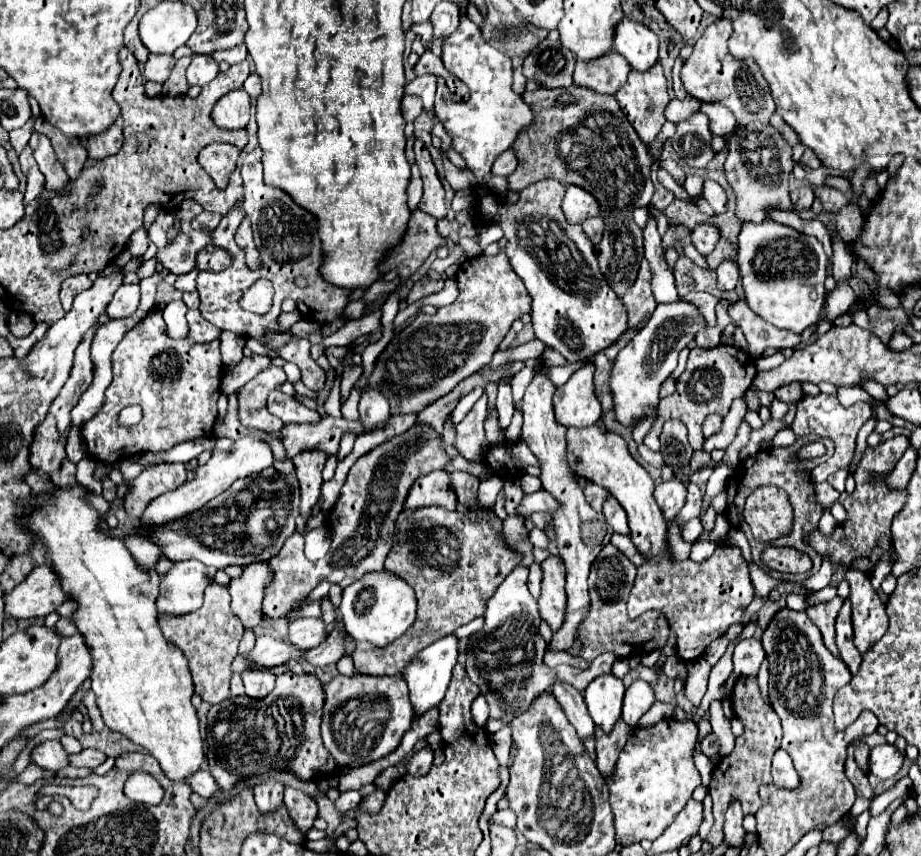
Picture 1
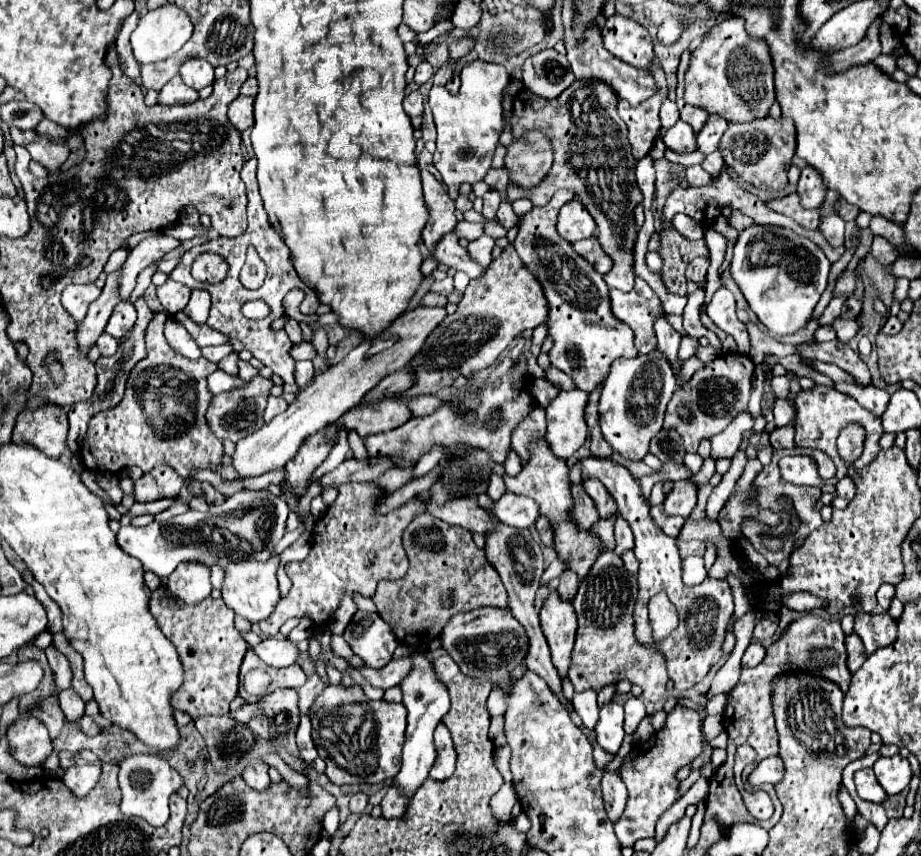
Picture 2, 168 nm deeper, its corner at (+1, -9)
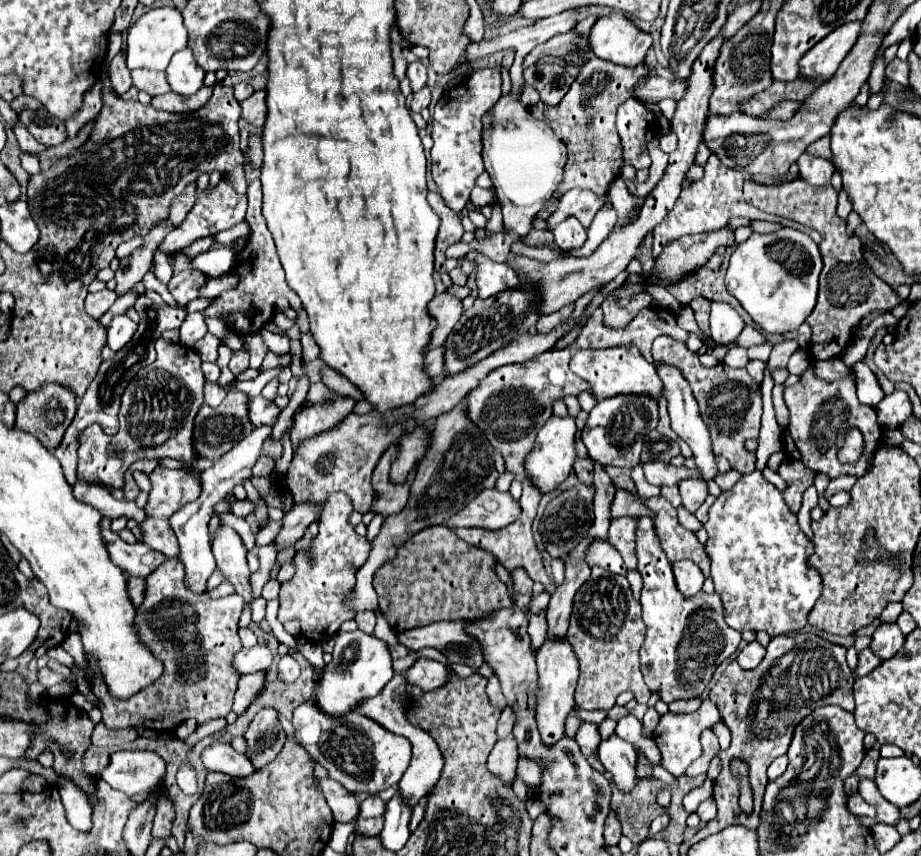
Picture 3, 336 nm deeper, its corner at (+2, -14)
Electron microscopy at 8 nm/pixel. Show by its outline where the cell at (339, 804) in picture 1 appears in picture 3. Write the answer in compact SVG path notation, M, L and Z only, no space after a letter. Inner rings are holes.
M369 796L361 802L361 810L359 810L359 818L373 818L385 812L385 802L379 796Z

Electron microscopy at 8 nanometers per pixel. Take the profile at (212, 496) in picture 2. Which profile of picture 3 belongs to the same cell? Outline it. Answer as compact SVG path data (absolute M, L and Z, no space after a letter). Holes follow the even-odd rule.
M222 513L219 516L222 524L229 525L237 531L248 550L251 550L255 546L255 533L252 529L252 524L255 520L253 514L247 516L246 519L236 517L231 513Z

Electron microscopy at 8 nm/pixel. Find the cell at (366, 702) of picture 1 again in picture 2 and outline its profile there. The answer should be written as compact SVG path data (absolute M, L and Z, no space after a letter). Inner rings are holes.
M330 685L314 699L314 705L310 707L310 721L314 745L326 761L324 773L334 785L382 783L398 773L406 731L404 705L370 701L362 689L358 693L350 693L350 689Z

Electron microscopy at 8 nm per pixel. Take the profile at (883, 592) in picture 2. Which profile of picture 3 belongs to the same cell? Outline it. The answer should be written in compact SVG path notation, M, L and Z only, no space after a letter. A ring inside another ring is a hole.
M891 602L883 612L881 612L881 616L879 616L879 620L881 622L895 622L897 620L897 616L901 614L901 604L899 602Z

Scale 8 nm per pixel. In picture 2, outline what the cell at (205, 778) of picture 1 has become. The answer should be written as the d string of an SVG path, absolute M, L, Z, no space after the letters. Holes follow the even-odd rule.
M132 753L118 761L118 783L122 789L122 803L120 809L126 815L136 815L146 819L150 825L160 827L168 821L168 797L182 787L182 777L176 769L170 767L166 759L160 755L148 753Z

